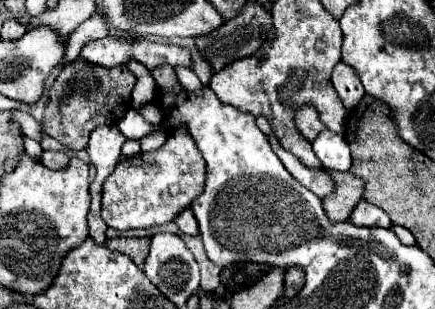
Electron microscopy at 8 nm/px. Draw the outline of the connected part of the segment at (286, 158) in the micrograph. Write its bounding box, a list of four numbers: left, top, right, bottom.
[269,134,334,198]

